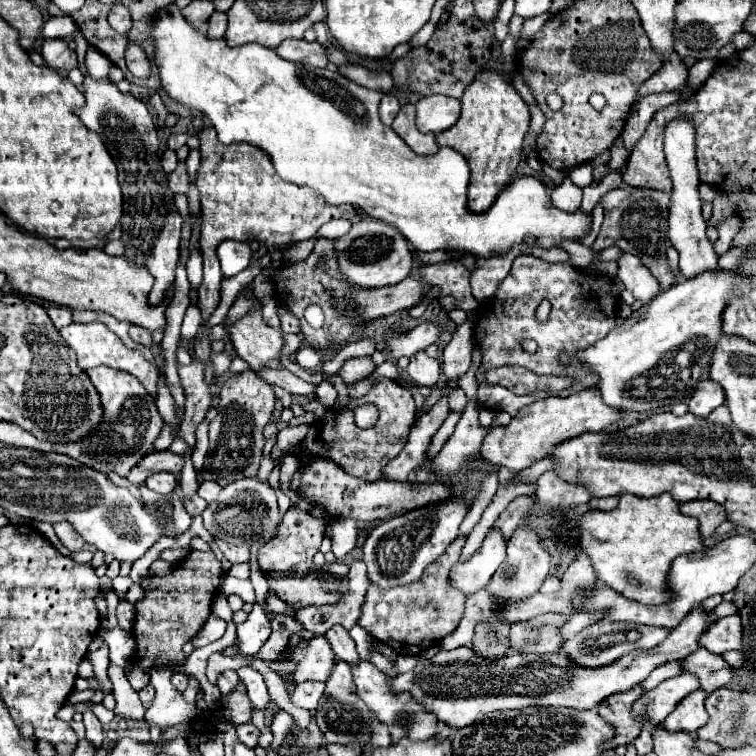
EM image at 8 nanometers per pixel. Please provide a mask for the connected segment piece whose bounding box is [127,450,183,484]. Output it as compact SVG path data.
M151 450L139 464L135 470L131 470L131 474L127 474L127 480L131 484L143 484L147 476L159 472L159 470L167 470L173 472L177 476L177 480L181 478L181 468L183 468L183 458L173 454L171 450L165 452L157 452Z

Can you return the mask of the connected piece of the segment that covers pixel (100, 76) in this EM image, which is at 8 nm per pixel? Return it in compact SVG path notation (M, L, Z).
M91 46L85 56L85 66L87 76L95 76L95 80L109 80L109 70L113 68L113 62Z

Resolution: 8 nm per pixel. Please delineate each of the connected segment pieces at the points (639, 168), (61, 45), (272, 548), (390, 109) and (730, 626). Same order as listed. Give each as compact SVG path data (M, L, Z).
M671 104L655 112L647 130L635 144L627 160L629 186L645 186L671 192L671 178L663 154L663 128L679 114L679 104Z
M47 38L47 40L43 40L41 54L43 54L47 66L51 66L51 68L71 70L71 68L77 66L75 50L71 50L69 44L65 40L61 40L61 38Z
M299 502L295 510L289 510L285 514L285 520L279 526L277 536L259 548L259 566L269 570L281 570L281 572L307 572L313 566L313 556L319 552L323 530L329 518L321 510L321 506L309 506L309 502Z
M385 94L381 98L381 104L379 104L379 118L381 118L381 122L385 126L391 126L397 112L399 112L399 100L393 94Z
M741 616L719 618L699 640L709 652L723 654L727 650L743 650L743 626Z

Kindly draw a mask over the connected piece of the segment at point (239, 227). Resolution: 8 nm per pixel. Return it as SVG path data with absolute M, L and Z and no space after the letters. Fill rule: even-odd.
M203 128L201 138L201 166L197 172L197 188L201 192L201 252L203 252L203 282L199 286L199 310L203 322L213 314L219 304L219 286L223 280L220 263L216 256L217 244L221 240L257 240L269 248L273 260L281 260L283 252L279 246L309 240L317 230L333 218L355 218L353 206L331 206L317 192L299 188L283 182L269 156L251 144L229 144L223 146L217 140L213 128Z

